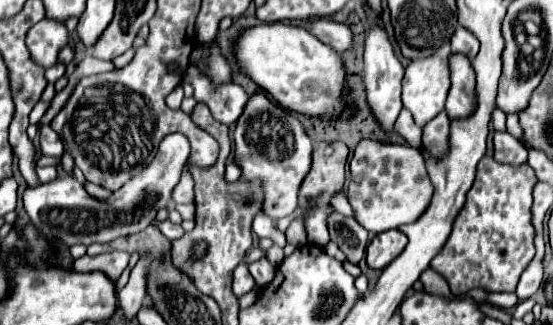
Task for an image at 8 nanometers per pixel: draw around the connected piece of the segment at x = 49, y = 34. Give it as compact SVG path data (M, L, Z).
M43 19L29 29L25 43L31 53L31 59L39 67L49 69L57 63L59 51L67 45L67 37L69 37L69 33L61 23Z

